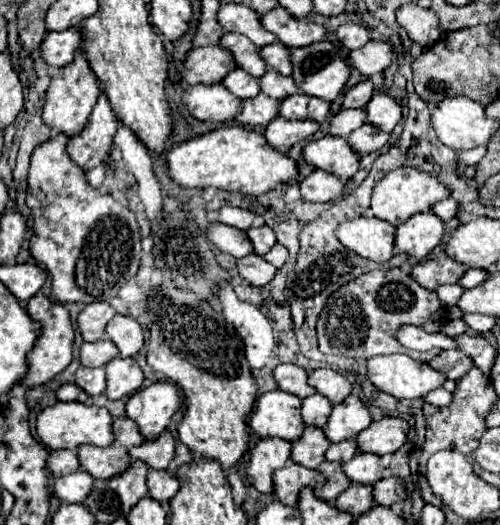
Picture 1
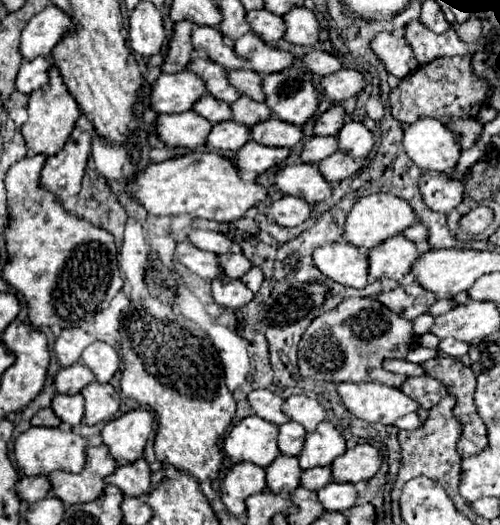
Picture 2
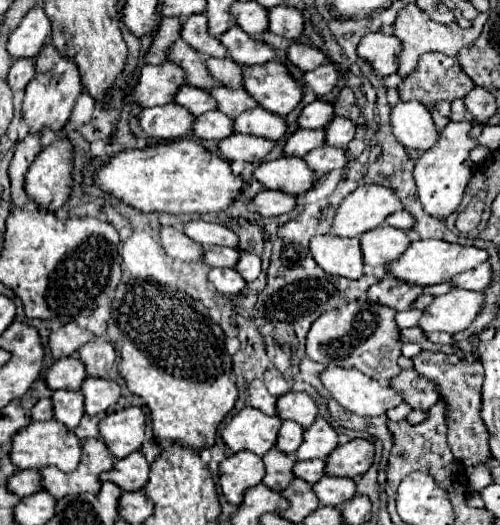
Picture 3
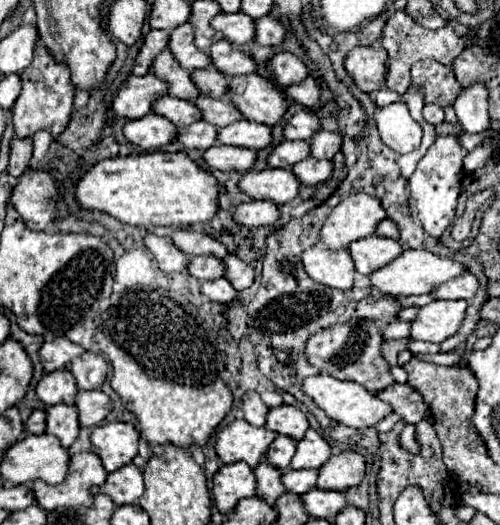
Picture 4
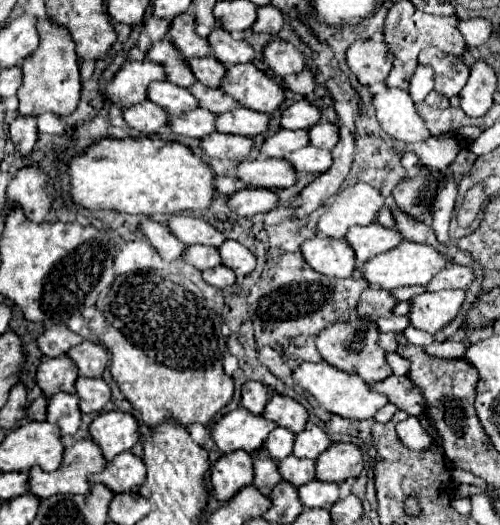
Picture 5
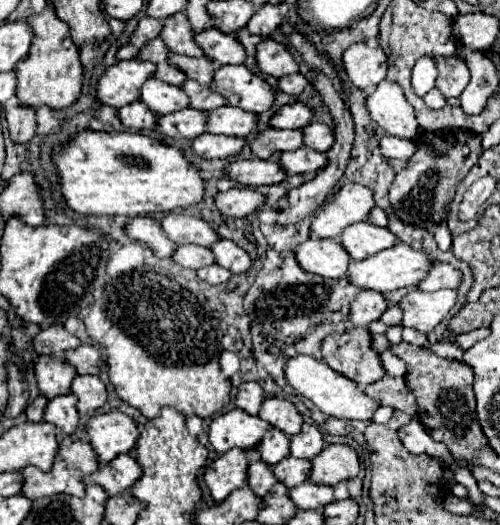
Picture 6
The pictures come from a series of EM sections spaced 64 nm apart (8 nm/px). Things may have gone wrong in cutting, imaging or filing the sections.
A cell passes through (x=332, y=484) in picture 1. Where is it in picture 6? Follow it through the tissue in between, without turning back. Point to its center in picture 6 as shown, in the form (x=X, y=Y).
(x=278, y=508)

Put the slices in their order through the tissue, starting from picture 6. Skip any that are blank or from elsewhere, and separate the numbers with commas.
6, 5, 4, 3, 2, 1

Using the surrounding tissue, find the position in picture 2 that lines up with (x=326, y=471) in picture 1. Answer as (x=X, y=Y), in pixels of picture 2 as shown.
(x=305, y=496)

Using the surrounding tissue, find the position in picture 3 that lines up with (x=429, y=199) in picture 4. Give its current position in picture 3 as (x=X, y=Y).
(x=434, y=189)

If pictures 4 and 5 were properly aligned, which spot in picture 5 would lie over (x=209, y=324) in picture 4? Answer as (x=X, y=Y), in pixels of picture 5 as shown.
(x=213, y=312)

